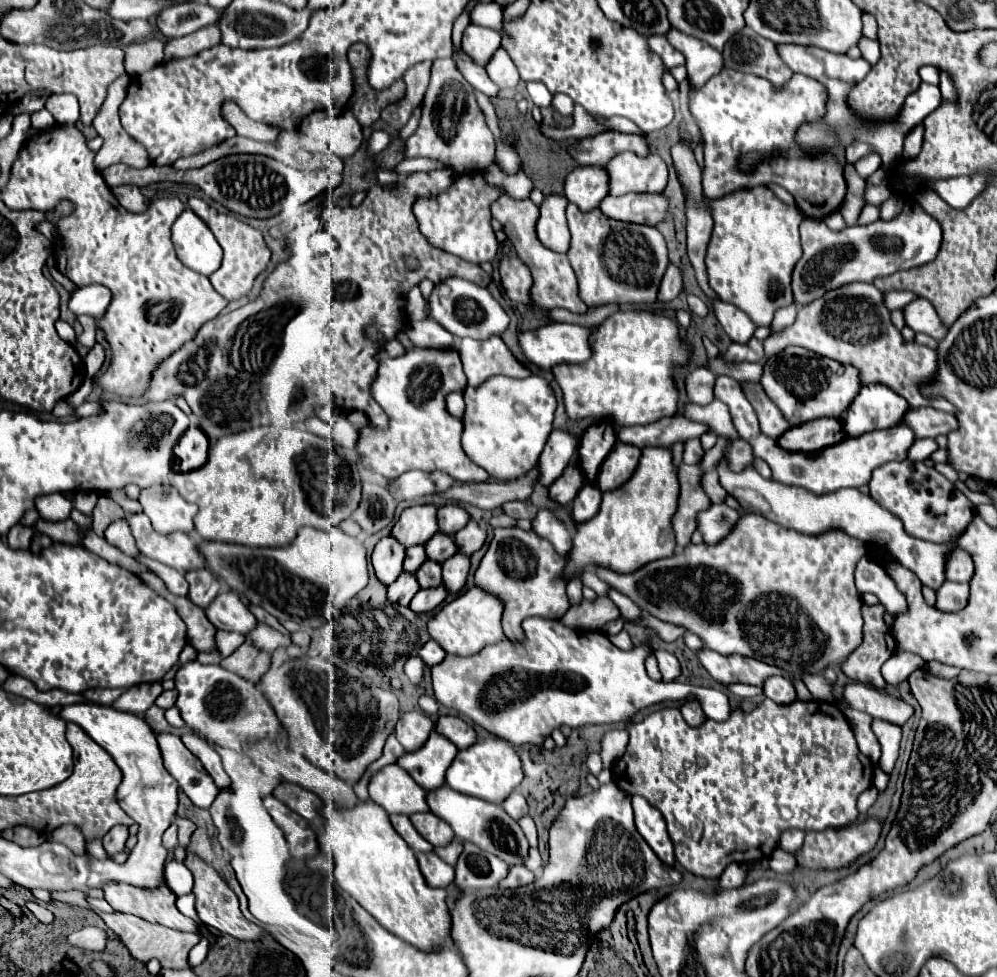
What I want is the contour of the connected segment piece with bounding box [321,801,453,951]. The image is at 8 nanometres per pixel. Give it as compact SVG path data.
M373 801L357 803L351 809L323 805L325 841L335 861L335 879L367 913L371 913L389 933L421 951L453 947L451 915L445 903L445 889L429 889L421 877L415 853L397 837L389 815Z

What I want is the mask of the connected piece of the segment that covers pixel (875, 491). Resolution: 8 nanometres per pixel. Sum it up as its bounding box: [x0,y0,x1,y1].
[869,459,975,545]

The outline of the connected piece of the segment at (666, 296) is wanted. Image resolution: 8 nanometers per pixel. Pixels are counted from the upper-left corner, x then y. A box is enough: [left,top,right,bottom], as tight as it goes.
[659,265,683,303]

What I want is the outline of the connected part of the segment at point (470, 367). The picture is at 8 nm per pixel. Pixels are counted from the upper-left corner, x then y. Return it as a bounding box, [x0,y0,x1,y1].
[459,337,531,387]

